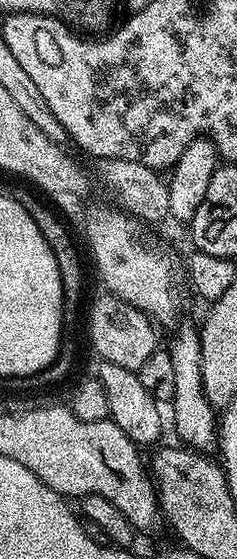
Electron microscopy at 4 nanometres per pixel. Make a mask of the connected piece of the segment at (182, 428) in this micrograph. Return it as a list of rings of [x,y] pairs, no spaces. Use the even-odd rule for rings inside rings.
[[[176,327],[177,335],[173,343],[167,346],[171,360],[175,363],[175,396],[171,403],[173,409],[173,426],[182,443],[188,449],[198,452],[209,452],[219,442],[219,418],[213,406],[203,392],[203,376],[201,375],[201,335],[198,327]]]

